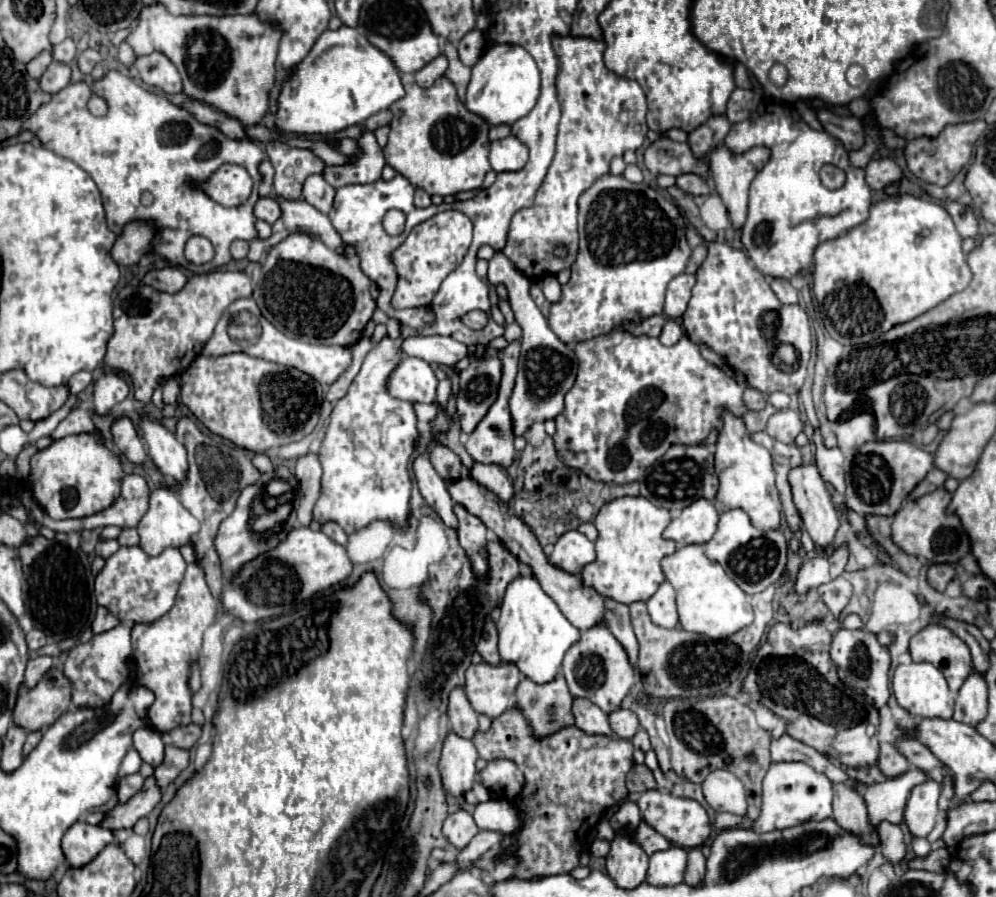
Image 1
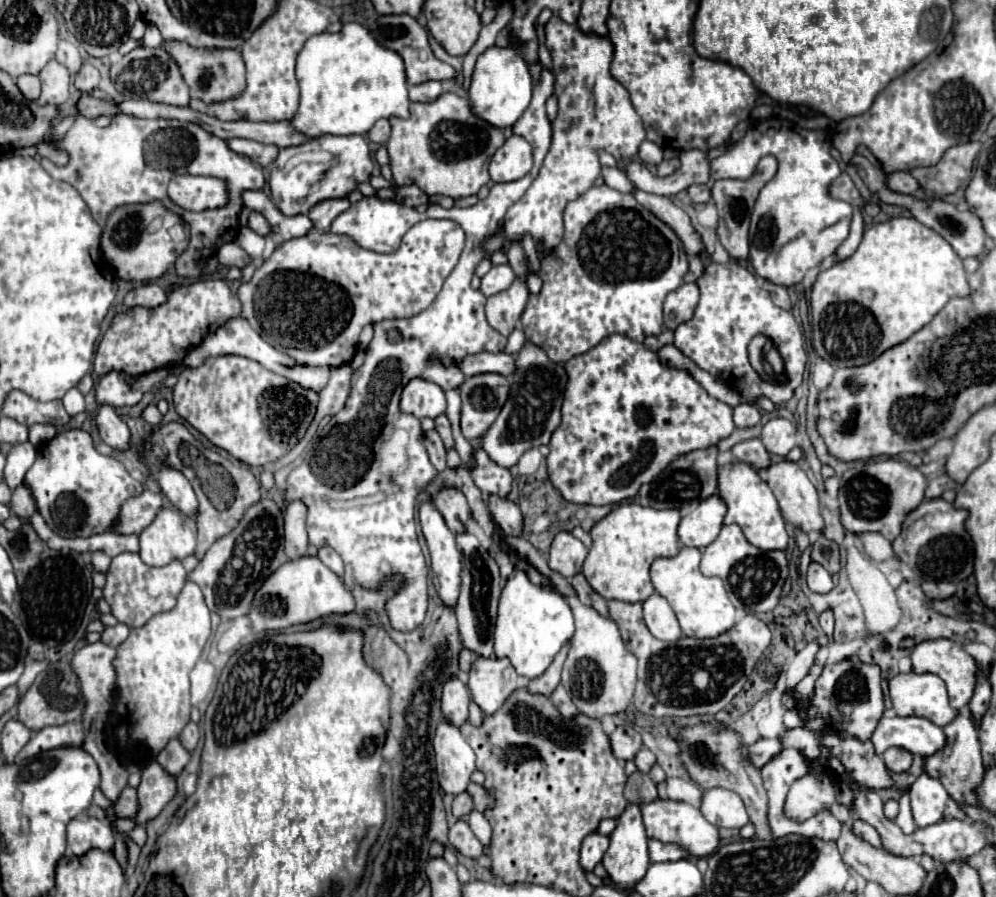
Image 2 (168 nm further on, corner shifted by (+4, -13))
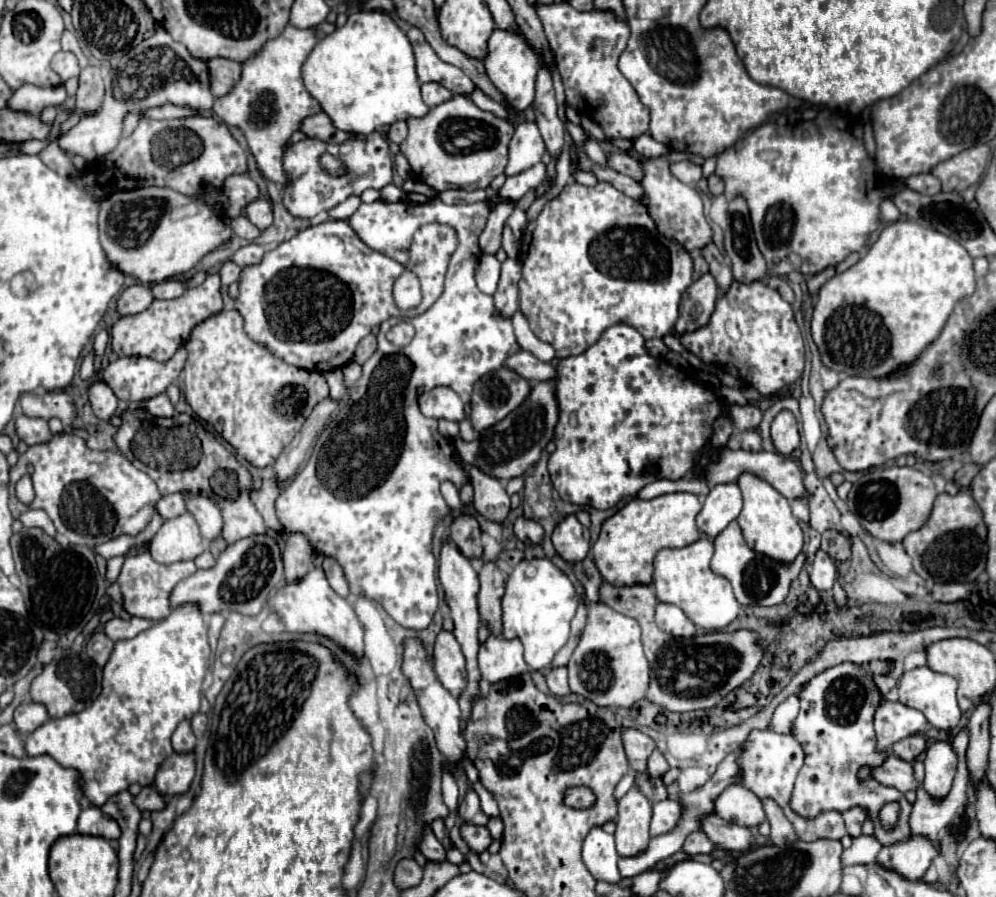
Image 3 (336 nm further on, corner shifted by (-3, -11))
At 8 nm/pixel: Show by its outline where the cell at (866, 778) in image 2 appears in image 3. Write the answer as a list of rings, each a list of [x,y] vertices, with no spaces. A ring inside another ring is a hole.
[[[890,755],[888,761],[884,761],[884,765],[872,769],[872,777],[876,777],[876,781],[880,781],[882,785],[896,787],[902,793],[920,787],[920,783],[914,779],[912,763],[902,761],[896,755]]]

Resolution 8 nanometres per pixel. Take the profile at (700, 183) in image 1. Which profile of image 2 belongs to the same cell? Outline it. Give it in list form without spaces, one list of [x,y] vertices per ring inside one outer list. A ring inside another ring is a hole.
[[[707,183],[691,185],[687,191],[689,191],[689,197],[693,203],[709,203],[711,201],[711,185],[707,185]]]

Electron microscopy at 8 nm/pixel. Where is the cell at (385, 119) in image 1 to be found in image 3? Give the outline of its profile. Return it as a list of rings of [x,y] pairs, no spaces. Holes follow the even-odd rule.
[[[396,121],[396,123],[392,123],[392,125],[390,125],[390,129],[388,129],[386,137],[388,137],[392,143],[400,145],[400,143],[406,139],[406,133],[408,133],[406,121]]]

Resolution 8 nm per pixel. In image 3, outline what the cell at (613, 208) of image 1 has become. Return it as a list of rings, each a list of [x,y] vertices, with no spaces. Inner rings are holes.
[[[600,181],[596,187],[584,187],[580,183],[568,183],[562,193],[552,199],[550,203],[544,205],[542,213],[538,215],[536,221],[528,223],[526,233],[522,237],[522,251],[520,251],[520,259],[522,259],[522,281],[520,281],[520,311],[524,313],[524,317],[530,323],[530,329],[534,331],[534,335],[546,343],[550,343],[556,349],[556,357],[564,359],[570,355],[580,355],[584,353],[590,345],[594,345],[602,333],[616,325],[616,323],[626,323],[632,325],[644,339],[654,339],[654,337],[664,337],[674,329],[674,323],[678,319],[678,305],[680,305],[680,295],[682,291],[692,283],[692,257],[690,253],[684,249],[684,245],[680,245],[678,241],[672,241],[664,235],[658,233],[656,223],[652,221],[652,217],[648,217],[648,209],[644,209],[644,205],[624,193],[620,193],[616,187],[608,185],[606,181]]]

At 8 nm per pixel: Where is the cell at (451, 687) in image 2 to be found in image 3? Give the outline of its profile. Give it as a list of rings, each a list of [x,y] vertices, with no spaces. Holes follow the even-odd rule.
[[[442,631],[436,637],[434,645],[434,671],[440,683],[454,695],[460,697],[460,689],[464,689],[464,681],[468,681],[468,673],[464,673],[464,655],[456,641],[456,637],[448,631]]]

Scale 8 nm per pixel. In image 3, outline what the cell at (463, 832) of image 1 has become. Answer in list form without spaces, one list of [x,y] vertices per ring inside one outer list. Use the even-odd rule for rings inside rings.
[[[464,821],[460,825],[460,835],[462,839],[468,843],[468,847],[474,851],[474,853],[482,853],[488,849],[488,845],[492,843],[492,837],[488,833],[486,827],[482,825],[474,825],[474,823],[468,823]]]

